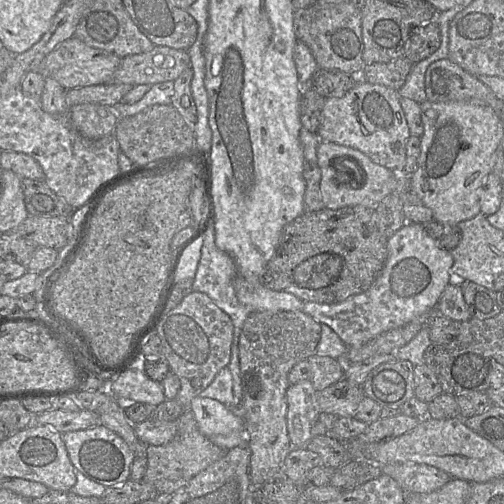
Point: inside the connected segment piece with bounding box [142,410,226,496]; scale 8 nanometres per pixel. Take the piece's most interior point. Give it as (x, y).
(171, 466)

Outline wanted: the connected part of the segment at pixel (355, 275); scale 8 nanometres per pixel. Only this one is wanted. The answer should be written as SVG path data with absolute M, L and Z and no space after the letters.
M363 206L303 213L284 228L260 282L268 289L291 293L303 302L343 302L374 283L388 256L388 239L375 222L375 211Z

